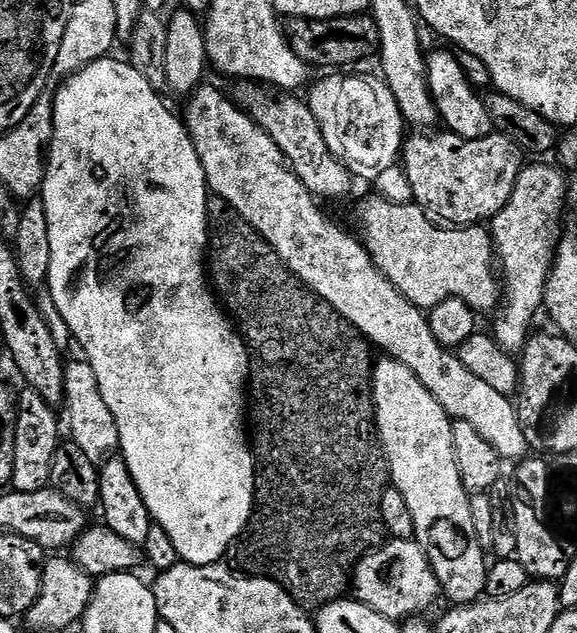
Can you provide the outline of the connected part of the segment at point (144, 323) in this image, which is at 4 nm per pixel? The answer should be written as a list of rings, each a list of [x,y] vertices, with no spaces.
[[[107,57],[98,59],[94,63],[90,63],[84,69],[80,69],[75,75],[70,76],[61,84],[58,95],[53,96],[54,101],[54,132],[52,133],[52,141],[50,142],[50,150],[46,160],[46,180],[42,183],[40,198],[46,216],[48,217],[48,242],[52,244],[52,269],[48,269],[48,277],[45,286],[49,288],[51,293],[51,301],[53,305],[60,311],[60,316],[68,323],[68,329],[73,335],[73,342],[82,346],[81,353],[84,359],[90,363],[92,369],[95,370],[96,379],[99,382],[100,393],[103,394],[104,402],[112,411],[116,421],[116,429],[119,430],[120,458],[128,465],[128,473],[132,473],[132,481],[136,481],[136,489],[140,489],[140,497],[144,497],[144,505],[148,505],[148,513],[151,520],[160,529],[164,529],[164,533],[168,533],[168,537],[172,537],[172,545],[176,545],[176,553],[179,560],[184,563],[191,563],[197,567],[207,567],[213,563],[221,564],[222,559],[227,558],[228,552],[238,541],[238,536],[246,530],[250,515],[254,512],[254,452],[252,450],[251,440],[248,438],[248,380],[250,378],[250,352],[246,350],[246,342],[242,340],[238,334],[235,324],[228,318],[225,310],[220,306],[219,300],[216,298],[215,292],[208,286],[208,232],[206,229],[206,201],[208,198],[208,188],[206,186],[206,178],[204,177],[204,169],[200,165],[200,157],[196,157],[196,149],[190,140],[190,134],[186,131],[183,120],[178,119],[172,112],[166,108],[166,103],[162,100],[163,96],[156,89],[152,89],[152,85],[148,85],[148,81],[144,81],[144,77],[140,77],[140,73],[128,61],[122,63],[115,57]]]

